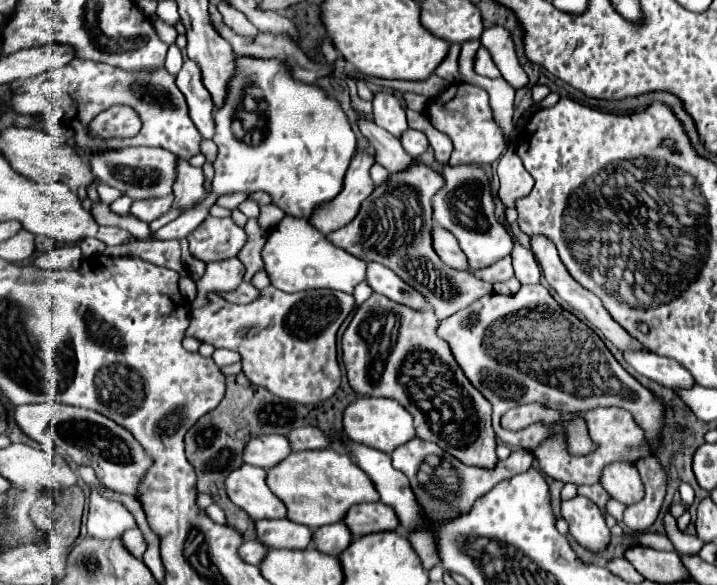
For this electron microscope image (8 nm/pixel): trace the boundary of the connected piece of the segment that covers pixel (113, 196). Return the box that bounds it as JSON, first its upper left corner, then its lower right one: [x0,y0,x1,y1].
[97,184,121,204]

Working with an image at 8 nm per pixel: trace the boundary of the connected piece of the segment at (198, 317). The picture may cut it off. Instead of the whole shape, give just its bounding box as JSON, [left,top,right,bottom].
[187,286,355,404]

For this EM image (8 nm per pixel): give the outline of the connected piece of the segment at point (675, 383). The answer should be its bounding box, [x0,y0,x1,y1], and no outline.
[623,350,695,388]

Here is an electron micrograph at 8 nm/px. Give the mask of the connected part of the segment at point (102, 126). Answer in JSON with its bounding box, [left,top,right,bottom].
[87,106,141,140]

